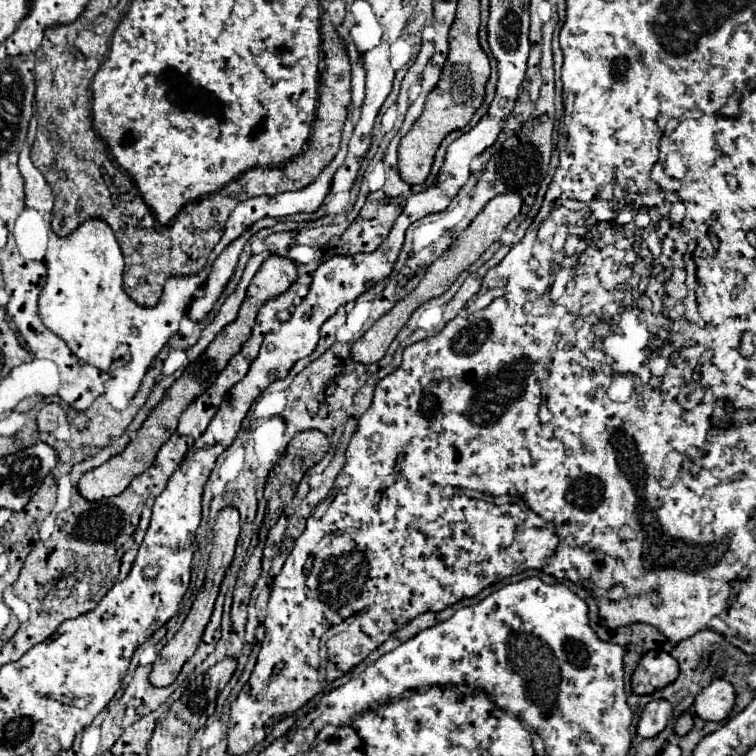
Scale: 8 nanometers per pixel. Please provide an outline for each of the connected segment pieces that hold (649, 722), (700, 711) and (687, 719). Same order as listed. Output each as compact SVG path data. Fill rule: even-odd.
M664 699L650 701L640 715L638 735L640 737L656 737L666 727L666 721L670 715L672 715L672 705L668 701L664 701Z
M716 679L696 697L696 715L704 721L722 721L732 711L734 697L734 687L724 679Z
M682 713L682 715L676 719L674 731L676 731L676 735L686 735L690 729L692 729L692 715L690 715L690 713Z

